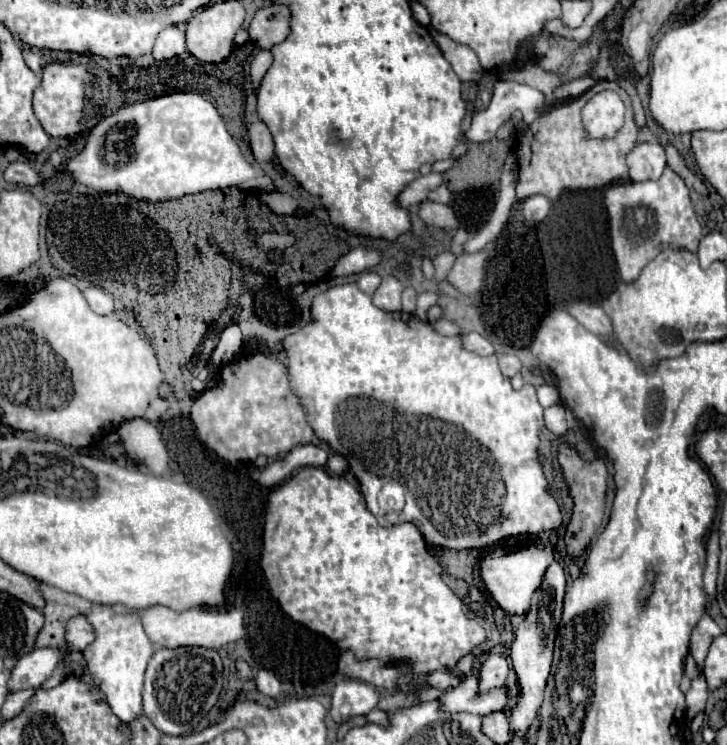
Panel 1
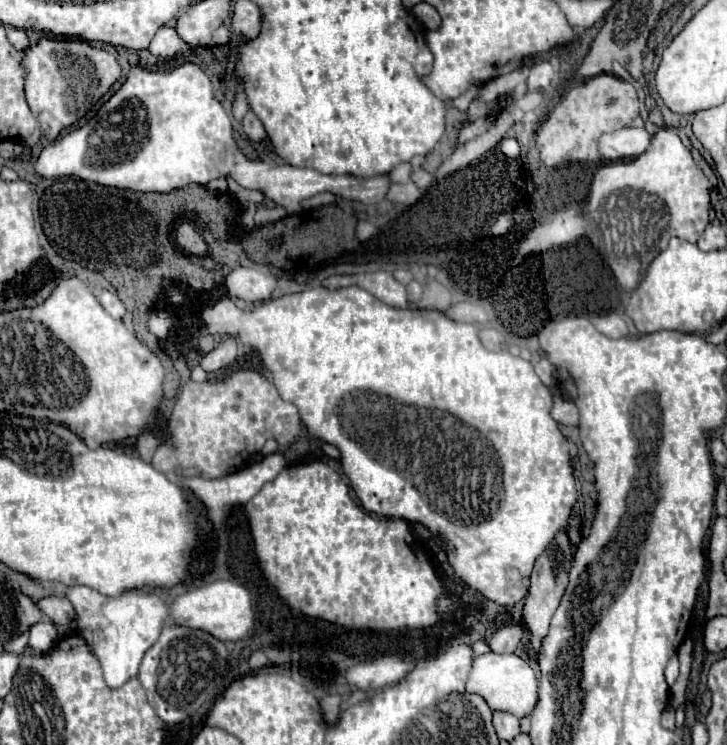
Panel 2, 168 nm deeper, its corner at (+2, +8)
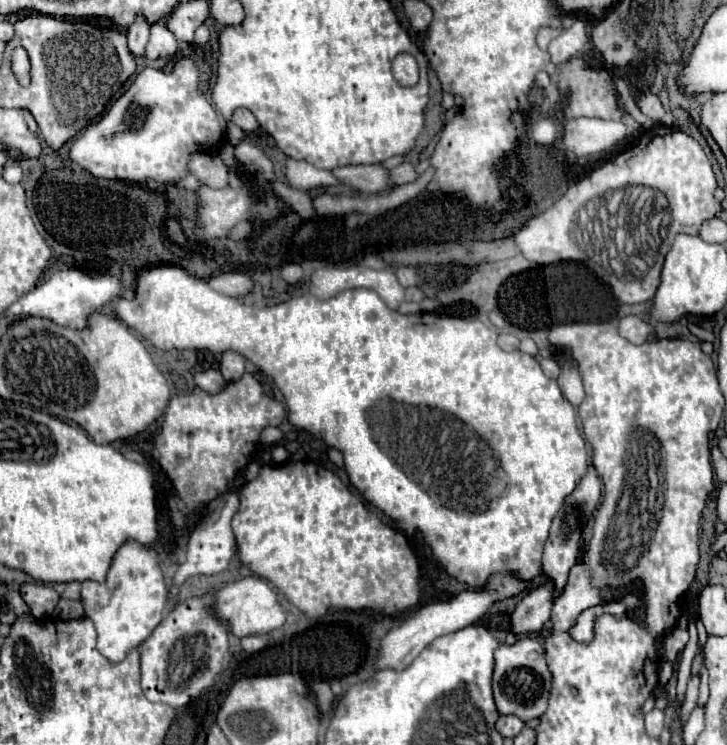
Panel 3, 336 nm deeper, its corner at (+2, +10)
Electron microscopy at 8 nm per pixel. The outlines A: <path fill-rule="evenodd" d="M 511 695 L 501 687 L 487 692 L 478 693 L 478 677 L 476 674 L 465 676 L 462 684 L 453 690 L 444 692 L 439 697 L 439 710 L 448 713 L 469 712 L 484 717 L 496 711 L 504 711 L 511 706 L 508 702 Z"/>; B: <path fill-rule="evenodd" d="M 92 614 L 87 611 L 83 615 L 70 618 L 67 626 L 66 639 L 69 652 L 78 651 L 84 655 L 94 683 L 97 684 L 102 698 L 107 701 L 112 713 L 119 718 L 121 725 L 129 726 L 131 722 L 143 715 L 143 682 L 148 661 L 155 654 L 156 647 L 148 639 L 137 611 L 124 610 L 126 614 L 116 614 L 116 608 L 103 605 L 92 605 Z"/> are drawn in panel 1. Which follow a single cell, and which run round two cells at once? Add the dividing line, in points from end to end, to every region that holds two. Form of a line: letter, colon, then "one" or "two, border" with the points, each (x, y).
A: one
B: two, border (84, 614), (84, 617), (93, 627), (95, 638), (80, 652)

